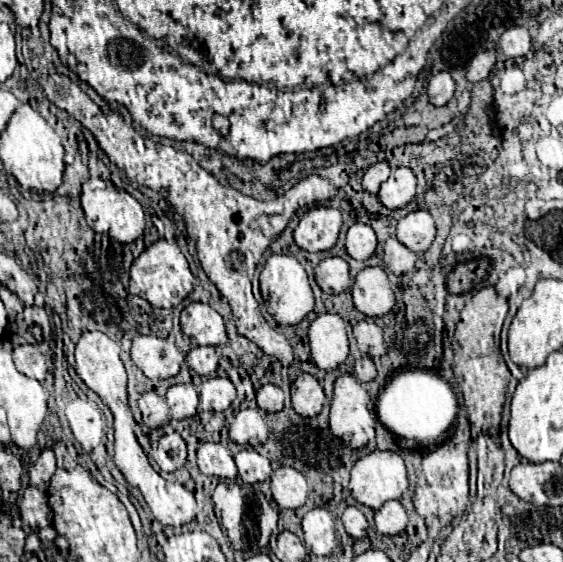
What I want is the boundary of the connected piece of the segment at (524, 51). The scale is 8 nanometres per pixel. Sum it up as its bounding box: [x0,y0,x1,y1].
[500,26,531,58]

